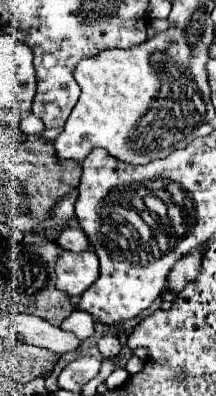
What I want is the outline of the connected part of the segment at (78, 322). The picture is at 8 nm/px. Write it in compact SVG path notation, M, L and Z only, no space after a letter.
M73 309L71 315L67 319L63 319L61 329L71 331L77 337L91 337L91 333L93 333L93 317L89 313L85 313L85 311Z

